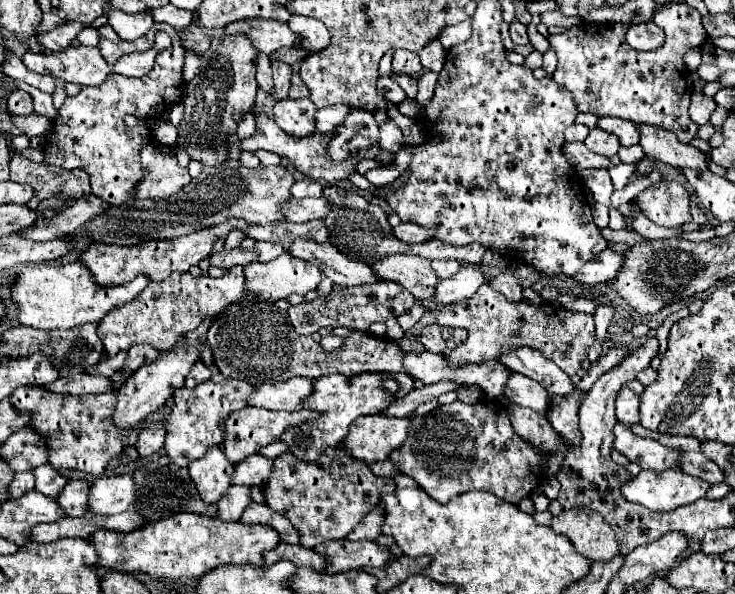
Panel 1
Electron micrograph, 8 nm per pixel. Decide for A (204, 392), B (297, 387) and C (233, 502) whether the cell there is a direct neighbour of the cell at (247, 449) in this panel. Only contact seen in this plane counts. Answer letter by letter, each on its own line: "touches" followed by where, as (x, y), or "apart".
A: touches (227, 420)
B: touches (275, 410)
C: apart

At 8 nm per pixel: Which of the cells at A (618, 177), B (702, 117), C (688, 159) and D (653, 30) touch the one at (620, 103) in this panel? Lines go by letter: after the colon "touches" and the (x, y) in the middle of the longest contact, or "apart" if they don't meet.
A: apart
B: touches (688, 110)
C: touches (668, 131)
D: touches (645, 50)

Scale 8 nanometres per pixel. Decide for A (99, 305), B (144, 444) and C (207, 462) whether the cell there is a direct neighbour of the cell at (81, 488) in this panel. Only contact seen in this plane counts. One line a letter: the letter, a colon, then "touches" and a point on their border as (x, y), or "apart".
A: apart
B: apart
C: apart

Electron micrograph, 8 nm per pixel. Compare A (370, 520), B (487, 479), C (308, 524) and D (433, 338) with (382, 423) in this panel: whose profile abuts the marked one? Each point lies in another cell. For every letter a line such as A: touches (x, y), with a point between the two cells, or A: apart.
A: apart
B: touches (404, 440)
C: touches (353, 455)
D: apart

